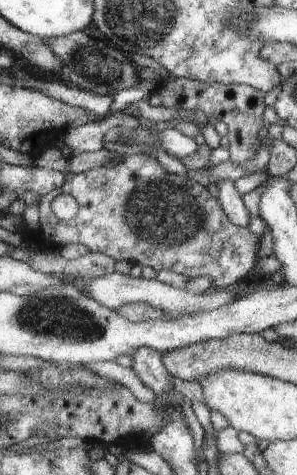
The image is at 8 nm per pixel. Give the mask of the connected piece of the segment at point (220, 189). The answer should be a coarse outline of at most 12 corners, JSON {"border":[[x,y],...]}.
{"border":[[230,178],[212,190],[227,220],[247,227],[249,213]]}

